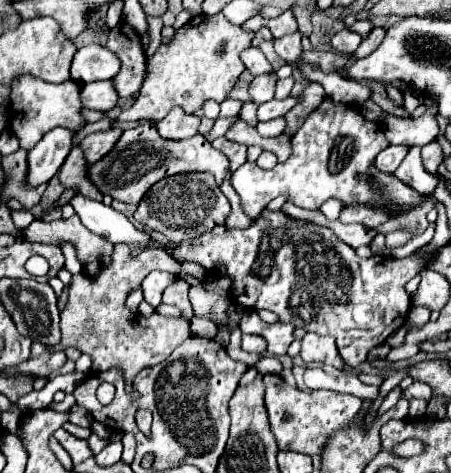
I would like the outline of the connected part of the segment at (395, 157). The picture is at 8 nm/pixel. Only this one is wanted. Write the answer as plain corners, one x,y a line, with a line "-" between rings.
390,145
388,149
382,151
382,155
376,157
376,167
380,171
386,171
386,173
394,173
398,169
398,163
402,163
402,155
406,155
406,147
402,145

